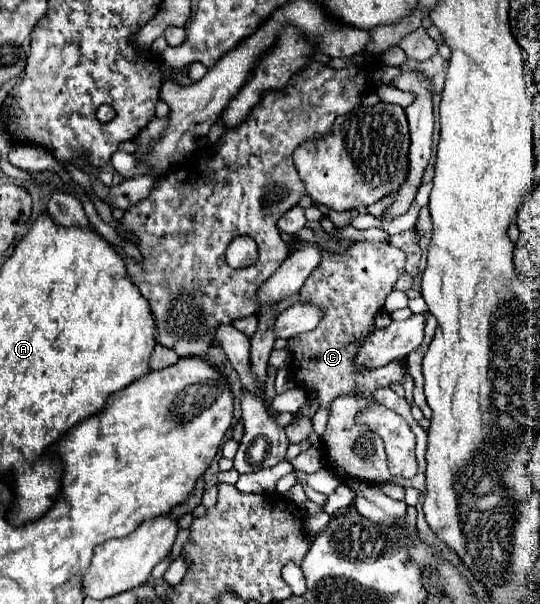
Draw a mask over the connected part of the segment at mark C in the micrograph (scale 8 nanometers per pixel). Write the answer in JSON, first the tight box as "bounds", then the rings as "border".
{"bounds":[289,243,407,407],"border":[[[355,243],[345,255],[325,251],[319,267],[305,281],[301,301],[321,305],[325,315],[317,329],[301,335],[301,339],[289,341],[289,351],[293,353],[291,371],[301,387],[319,393],[319,407],[329,407],[337,395],[351,395],[355,387],[361,389],[357,395],[367,397],[377,387],[391,385],[407,375],[407,369],[399,361],[363,373],[353,367],[353,357],[373,331],[373,317],[403,273],[403,265],[405,253],[389,243]]]}

